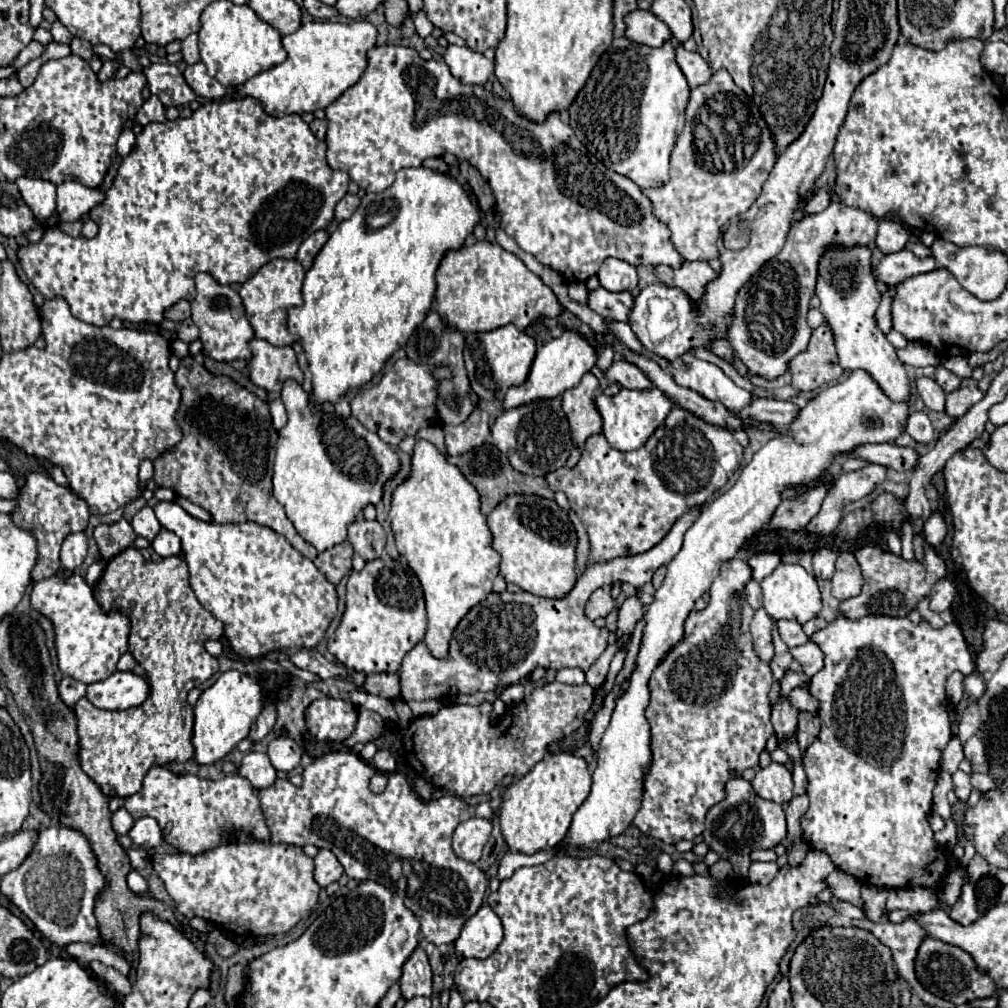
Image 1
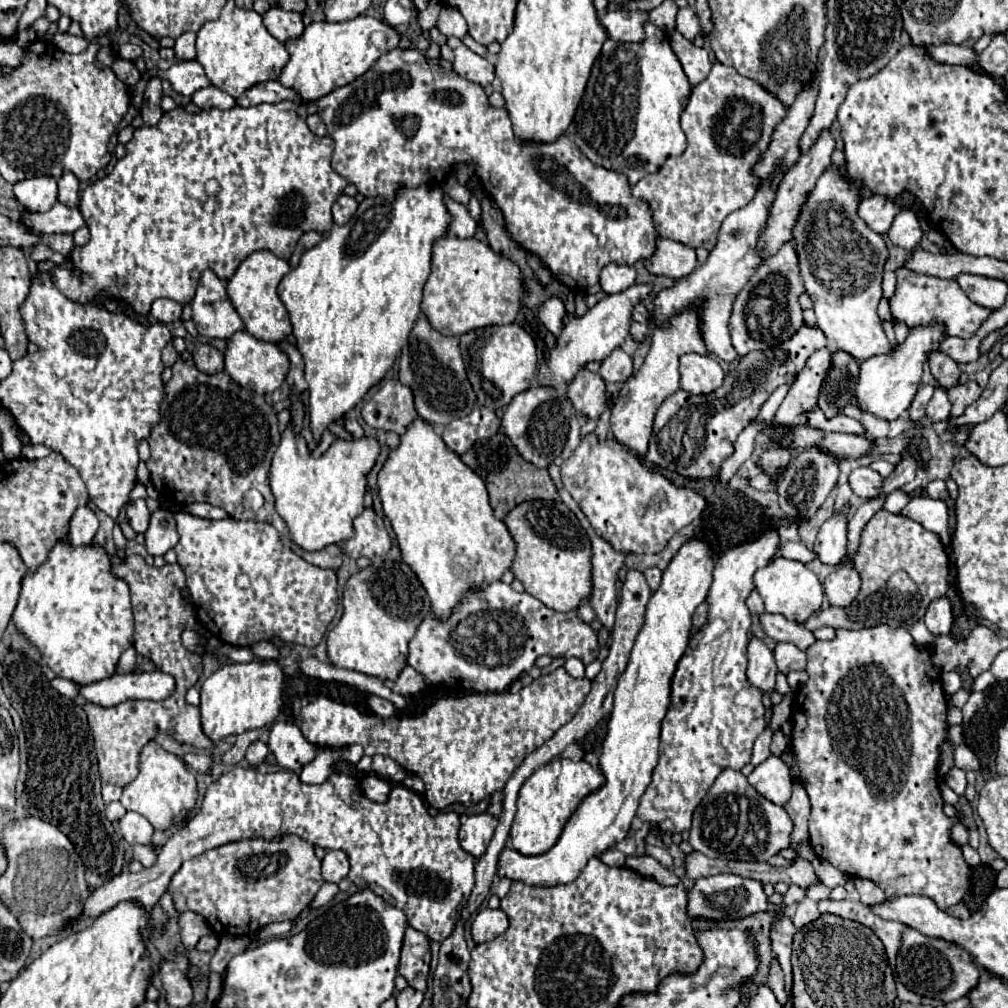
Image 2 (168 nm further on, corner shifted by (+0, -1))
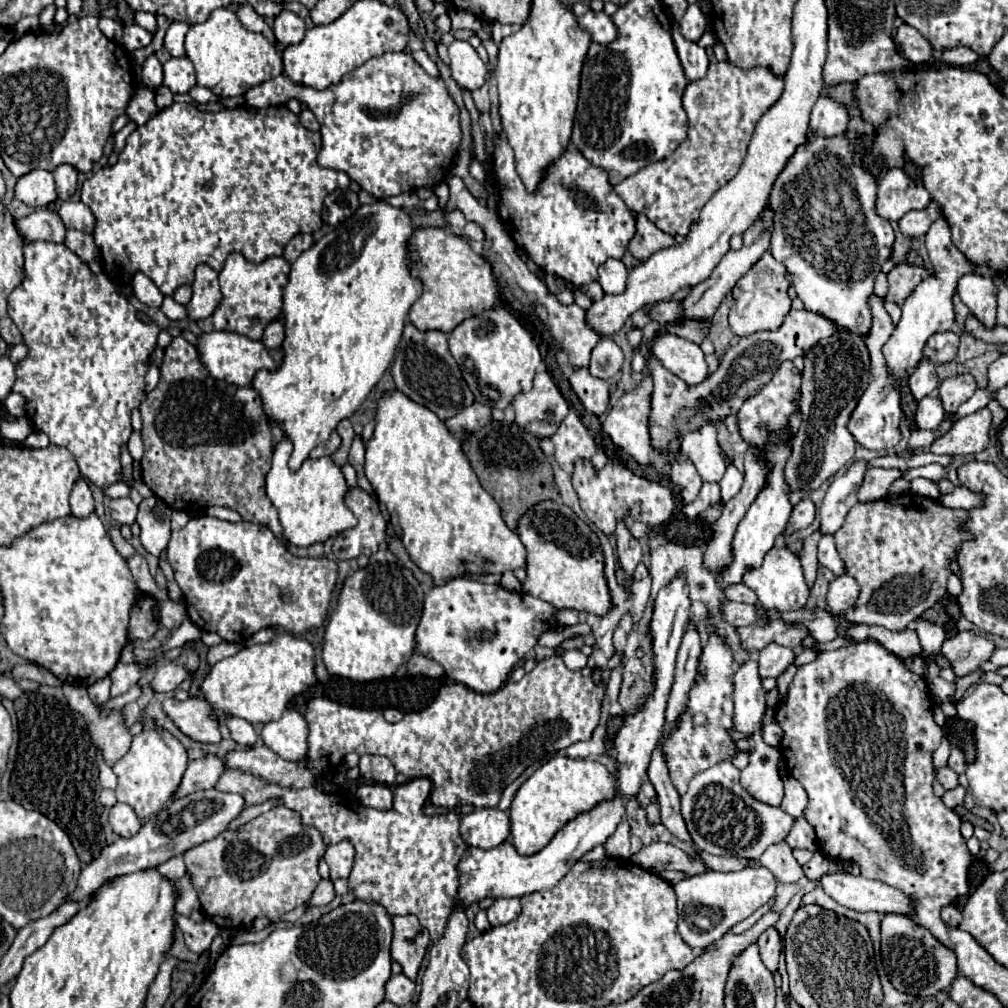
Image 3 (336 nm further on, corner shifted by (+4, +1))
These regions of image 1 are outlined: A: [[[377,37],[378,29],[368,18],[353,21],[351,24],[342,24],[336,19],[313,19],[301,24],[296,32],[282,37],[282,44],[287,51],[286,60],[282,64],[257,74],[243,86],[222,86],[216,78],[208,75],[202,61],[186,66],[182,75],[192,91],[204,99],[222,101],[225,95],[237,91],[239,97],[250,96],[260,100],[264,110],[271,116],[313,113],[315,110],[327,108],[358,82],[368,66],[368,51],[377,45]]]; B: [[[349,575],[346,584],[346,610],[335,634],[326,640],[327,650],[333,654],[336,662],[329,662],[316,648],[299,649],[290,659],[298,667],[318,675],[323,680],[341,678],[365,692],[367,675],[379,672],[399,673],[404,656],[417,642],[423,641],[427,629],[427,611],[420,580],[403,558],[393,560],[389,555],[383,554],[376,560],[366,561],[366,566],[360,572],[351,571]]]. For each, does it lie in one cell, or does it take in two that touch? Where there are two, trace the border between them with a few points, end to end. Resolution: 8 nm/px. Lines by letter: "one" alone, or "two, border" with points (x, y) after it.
A: one
B: two, border (336, 662), (351, 670), (366, 675)

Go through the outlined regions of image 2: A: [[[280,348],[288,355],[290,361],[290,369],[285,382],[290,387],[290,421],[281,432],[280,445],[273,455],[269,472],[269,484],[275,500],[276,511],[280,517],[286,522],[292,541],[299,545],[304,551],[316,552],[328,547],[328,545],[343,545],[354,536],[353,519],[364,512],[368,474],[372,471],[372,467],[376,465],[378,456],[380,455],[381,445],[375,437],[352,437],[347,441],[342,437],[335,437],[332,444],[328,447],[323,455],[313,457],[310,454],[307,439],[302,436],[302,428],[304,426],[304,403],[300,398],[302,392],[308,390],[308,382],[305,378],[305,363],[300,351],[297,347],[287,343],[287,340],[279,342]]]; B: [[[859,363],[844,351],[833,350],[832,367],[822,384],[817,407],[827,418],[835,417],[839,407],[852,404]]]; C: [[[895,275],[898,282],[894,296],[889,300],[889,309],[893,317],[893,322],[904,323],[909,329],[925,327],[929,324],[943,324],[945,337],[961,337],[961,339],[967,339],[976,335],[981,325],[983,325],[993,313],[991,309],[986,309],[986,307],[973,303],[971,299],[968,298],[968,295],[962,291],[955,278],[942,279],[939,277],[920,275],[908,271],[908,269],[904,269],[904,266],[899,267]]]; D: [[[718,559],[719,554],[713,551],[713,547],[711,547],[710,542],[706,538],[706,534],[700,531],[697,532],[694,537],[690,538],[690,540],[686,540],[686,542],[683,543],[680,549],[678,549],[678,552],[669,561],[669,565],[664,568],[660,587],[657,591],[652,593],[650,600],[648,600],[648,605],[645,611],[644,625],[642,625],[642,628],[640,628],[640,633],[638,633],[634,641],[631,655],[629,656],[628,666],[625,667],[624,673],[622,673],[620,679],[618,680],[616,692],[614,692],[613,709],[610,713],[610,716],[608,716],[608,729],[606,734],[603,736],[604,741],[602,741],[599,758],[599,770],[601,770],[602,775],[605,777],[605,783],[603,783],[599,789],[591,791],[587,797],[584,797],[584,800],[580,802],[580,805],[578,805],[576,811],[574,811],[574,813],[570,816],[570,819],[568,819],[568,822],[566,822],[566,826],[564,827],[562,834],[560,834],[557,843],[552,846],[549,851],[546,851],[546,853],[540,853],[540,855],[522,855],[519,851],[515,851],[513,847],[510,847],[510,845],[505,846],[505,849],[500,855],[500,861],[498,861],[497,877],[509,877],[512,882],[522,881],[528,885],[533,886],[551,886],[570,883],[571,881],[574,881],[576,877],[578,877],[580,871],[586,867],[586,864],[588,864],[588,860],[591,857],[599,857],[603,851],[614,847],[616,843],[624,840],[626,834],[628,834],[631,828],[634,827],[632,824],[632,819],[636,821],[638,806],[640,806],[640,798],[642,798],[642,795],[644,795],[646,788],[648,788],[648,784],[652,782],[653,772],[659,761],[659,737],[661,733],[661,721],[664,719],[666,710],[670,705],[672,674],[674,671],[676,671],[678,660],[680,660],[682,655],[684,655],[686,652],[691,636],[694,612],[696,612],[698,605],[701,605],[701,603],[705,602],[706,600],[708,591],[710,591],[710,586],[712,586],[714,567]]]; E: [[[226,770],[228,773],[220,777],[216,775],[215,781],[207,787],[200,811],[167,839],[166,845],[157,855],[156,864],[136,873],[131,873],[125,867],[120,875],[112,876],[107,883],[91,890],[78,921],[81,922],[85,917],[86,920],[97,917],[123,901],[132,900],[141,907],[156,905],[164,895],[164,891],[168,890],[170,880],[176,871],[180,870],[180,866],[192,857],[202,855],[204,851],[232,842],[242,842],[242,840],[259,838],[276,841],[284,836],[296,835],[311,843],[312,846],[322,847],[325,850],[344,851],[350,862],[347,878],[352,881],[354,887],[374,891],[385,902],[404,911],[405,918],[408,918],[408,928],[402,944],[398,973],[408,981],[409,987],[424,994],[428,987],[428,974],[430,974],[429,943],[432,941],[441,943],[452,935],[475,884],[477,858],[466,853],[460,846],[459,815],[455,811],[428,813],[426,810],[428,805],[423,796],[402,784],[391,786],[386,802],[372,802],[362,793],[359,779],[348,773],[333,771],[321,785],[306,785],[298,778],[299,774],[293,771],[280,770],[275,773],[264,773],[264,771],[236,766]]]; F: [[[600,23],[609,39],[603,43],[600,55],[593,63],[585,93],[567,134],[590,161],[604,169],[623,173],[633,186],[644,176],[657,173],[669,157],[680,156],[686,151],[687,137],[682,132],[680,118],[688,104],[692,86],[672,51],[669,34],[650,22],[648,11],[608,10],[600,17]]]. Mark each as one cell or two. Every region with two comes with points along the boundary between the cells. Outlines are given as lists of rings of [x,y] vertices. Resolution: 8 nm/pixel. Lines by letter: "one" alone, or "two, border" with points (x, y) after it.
A: one
B: one
C: one
D: one
E: two, border (408, 926), (419, 930), (431, 941)
F: two, border (649, 22), (644, 26), (644, 38), (639, 42), (609, 39)

